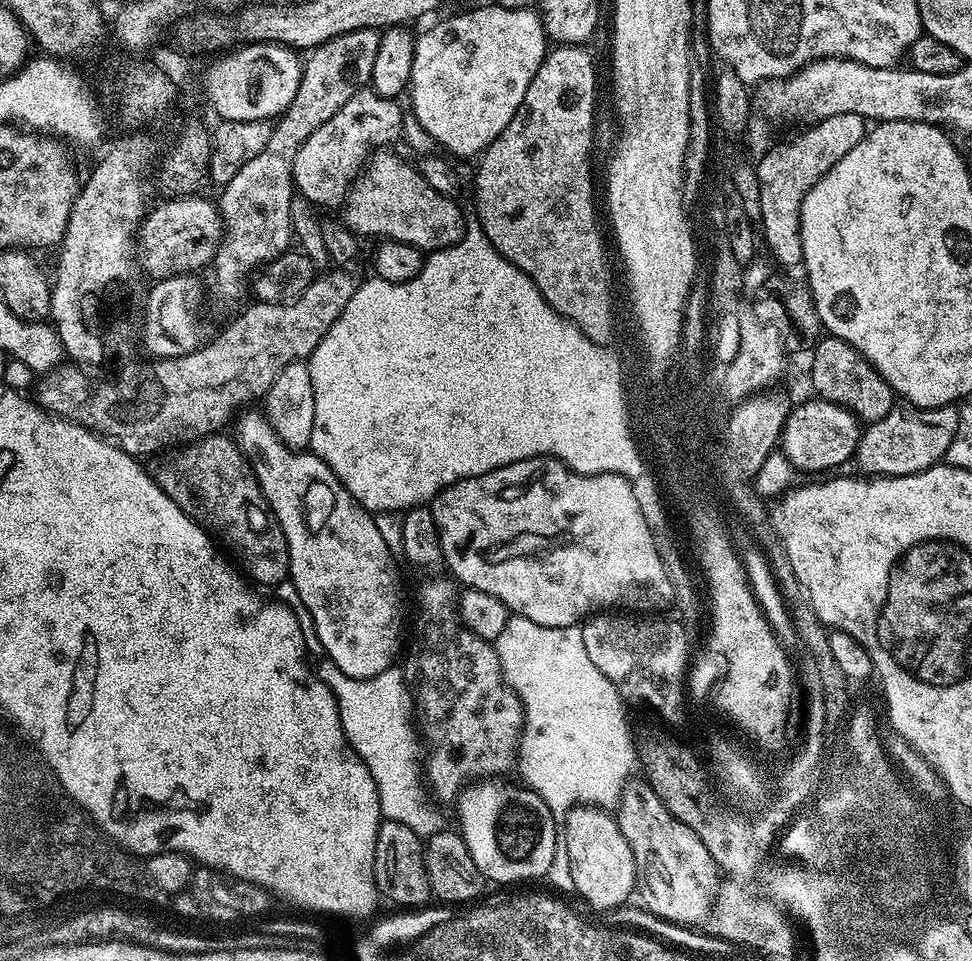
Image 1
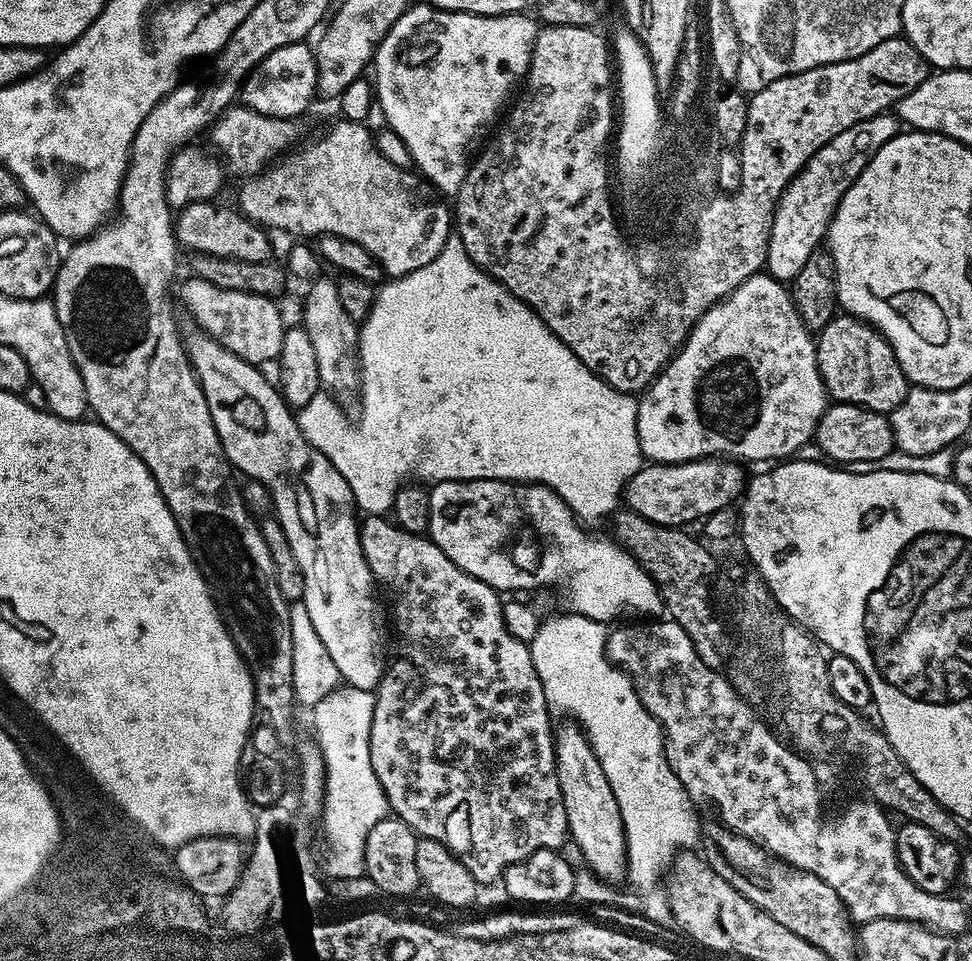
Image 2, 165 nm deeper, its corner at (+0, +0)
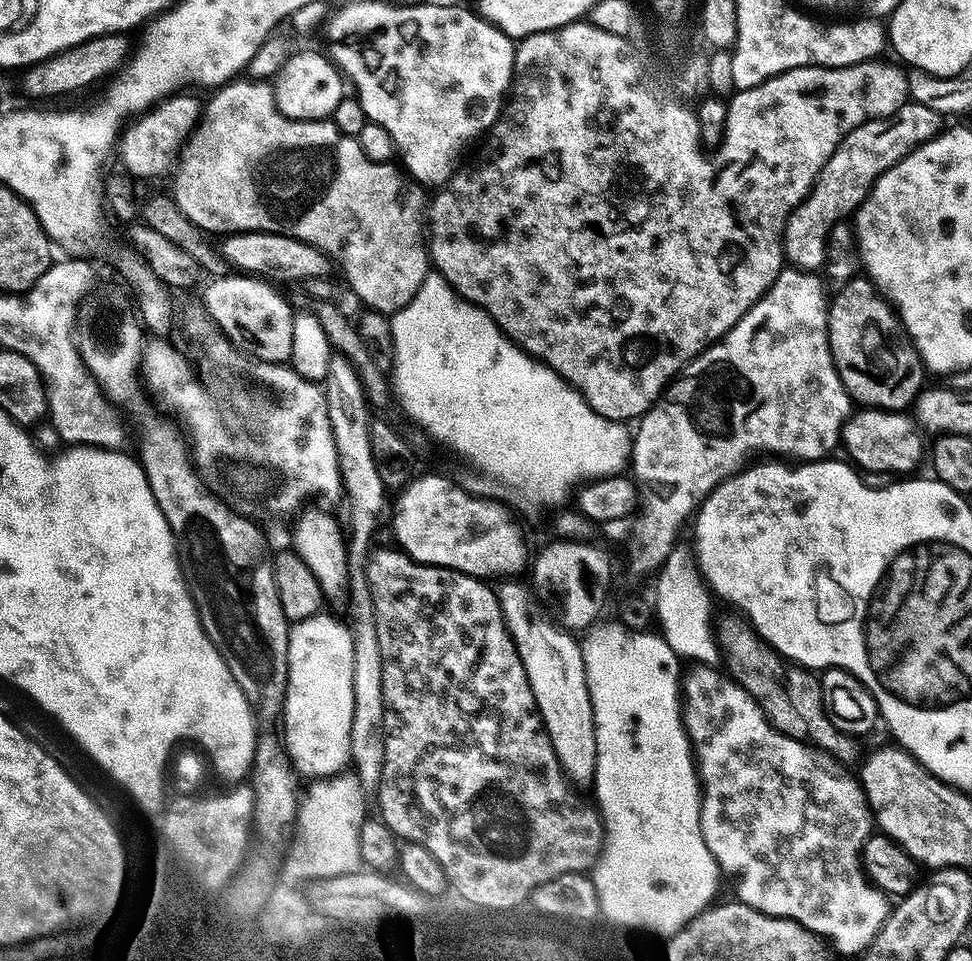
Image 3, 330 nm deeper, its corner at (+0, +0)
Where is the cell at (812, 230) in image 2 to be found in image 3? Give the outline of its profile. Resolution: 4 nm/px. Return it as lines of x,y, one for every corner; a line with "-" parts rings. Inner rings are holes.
909,102
886,118
871,120
850,130
850,134
846,134
844,141
838,146
838,150
834,150
834,154
826,162
826,166
822,166
808,197
788,215
788,225
784,227
783,239
787,263
801,270
823,269
828,254
828,235
831,228
855,213
863,200
868,197
868,192
874,187
878,177
886,169
894,166
903,156
910,154
920,144
939,136
942,131
940,122
942,122
942,116
939,113
927,106

